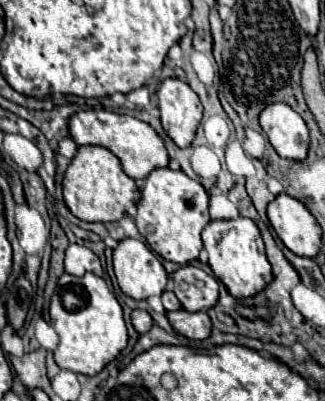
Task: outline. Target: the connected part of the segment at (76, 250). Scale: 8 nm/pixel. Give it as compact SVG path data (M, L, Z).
M72 243L66 249L64 269L66 269L66 273L76 275L76 277L82 277L84 273L94 273L94 275L102 277L102 265L100 265L98 257L88 247L82 247L76 243Z

